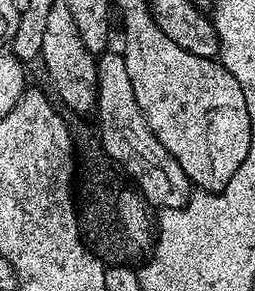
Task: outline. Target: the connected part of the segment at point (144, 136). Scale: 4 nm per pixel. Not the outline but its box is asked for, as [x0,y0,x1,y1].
[94,51,193,210]

